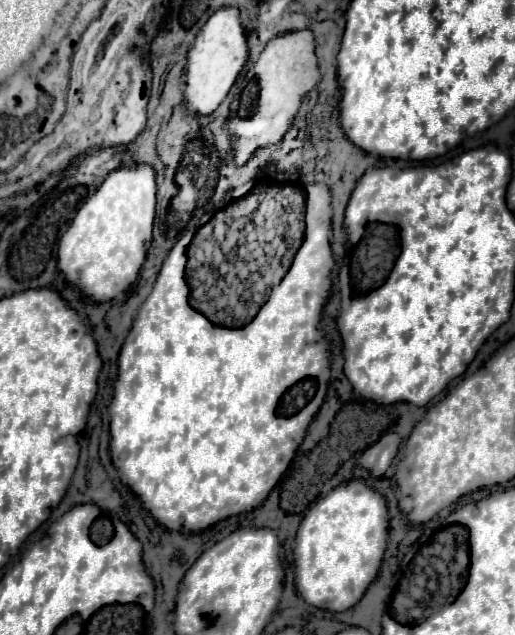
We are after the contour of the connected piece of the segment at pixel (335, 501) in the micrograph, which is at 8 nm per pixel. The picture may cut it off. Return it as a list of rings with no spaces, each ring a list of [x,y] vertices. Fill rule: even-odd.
[[[351,479],[347,483],[341,483],[337,485],[335,489],[331,489],[327,493],[327,497],[323,497],[321,501],[317,501],[315,505],[311,505],[299,525],[299,531],[297,531],[297,537],[295,537],[295,549],[293,549],[293,557],[295,557],[295,567],[297,567],[297,573],[295,573],[295,585],[297,585],[297,591],[299,595],[309,603],[309,605],[315,605],[319,609],[329,609],[329,611],[345,611],[349,607],[353,607],[365,593],[365,589],[369,587],[369,583],[377,577],[379,573],[379,567],[381,567],[381,561],[383,561],[383,553],[385,553],[385,547],[387,547],[387,531],[389,531],[389,509],[387,509],[387,501],[381,493],[377,493],[371,485],[367,485],[363,479]]]

